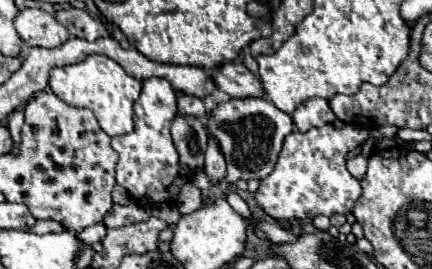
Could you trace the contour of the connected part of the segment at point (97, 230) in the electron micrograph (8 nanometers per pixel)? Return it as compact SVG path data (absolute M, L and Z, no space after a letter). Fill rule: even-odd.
M100 222L100 224L94 224L90 228L84 228L82 232L78 232L78 238L82 240L82 244L86 246L92 246L96 242L100 242L102 238L106 236L106 226Z

